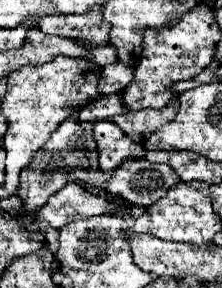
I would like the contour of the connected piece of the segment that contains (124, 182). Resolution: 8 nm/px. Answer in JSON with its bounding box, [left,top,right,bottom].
[108,159,180,205]

